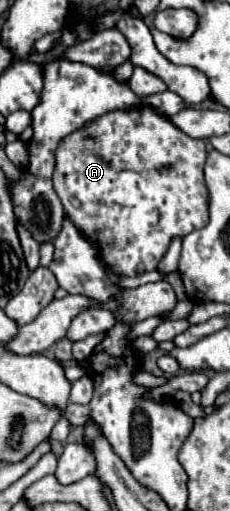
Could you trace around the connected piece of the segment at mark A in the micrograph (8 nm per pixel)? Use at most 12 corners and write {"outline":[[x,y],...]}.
{"outline":[[144,105],[64,137],[54,189],[116,275],[208,223],[206,145]]}

